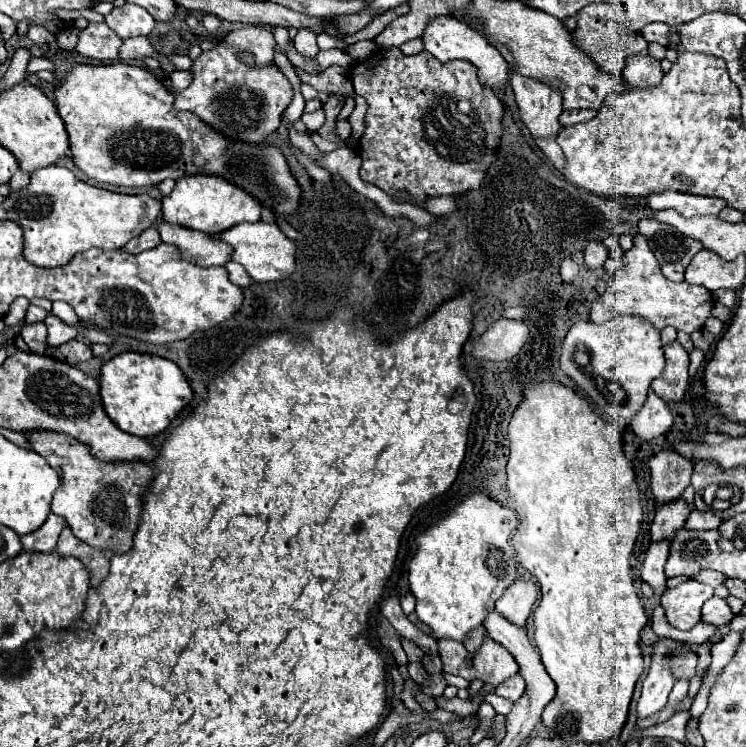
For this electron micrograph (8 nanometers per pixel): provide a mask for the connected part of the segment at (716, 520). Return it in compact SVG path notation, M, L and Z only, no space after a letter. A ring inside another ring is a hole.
M692 510L692 514L686 518L684 526L688 530L714 530L718 528L722 522L722 518L714 512L700 512L700 510Z

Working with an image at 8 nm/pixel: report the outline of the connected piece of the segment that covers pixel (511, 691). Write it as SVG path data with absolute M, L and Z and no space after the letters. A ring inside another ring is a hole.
M514 674L512 678L508 678L506 682L502 682L502 686L496 688L496 694L502 696L502 698L508 698L508 700L518 700L526 690L526 684L524 680L520 678L520 674Z

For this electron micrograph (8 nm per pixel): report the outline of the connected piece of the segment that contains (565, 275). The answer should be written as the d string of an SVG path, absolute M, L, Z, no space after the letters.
M562 258L560 260L560 276L562 276L562 280L564 282L574 282L576 274L578 274L576 262L572 258Z

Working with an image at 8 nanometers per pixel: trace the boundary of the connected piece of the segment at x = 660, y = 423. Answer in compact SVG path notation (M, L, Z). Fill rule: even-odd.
M652 390L644 402L644 406L640 408L640 412L632 418L630 426L632 426L632 432L650 442L662 434L666 434L674 424L674 418L666 406L666 402L662 402L662 398L658 398Z

